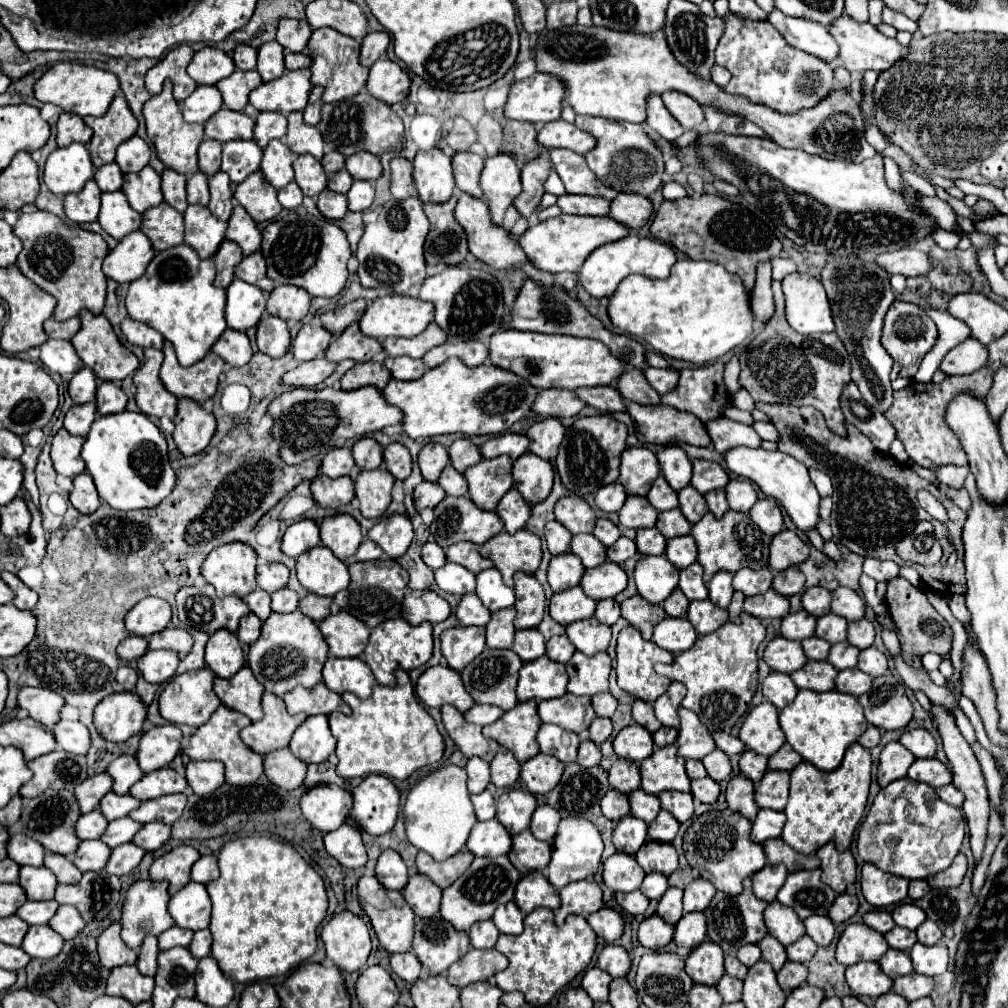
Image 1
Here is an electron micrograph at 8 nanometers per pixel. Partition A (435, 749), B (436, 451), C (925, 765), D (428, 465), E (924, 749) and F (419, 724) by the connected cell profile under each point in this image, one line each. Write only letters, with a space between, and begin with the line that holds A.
A F
B D
C
E

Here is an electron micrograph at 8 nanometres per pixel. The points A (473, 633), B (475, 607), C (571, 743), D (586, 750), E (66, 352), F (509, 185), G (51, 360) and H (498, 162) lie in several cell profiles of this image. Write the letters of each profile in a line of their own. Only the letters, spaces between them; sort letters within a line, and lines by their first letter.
A
B
C
D
E G
F H

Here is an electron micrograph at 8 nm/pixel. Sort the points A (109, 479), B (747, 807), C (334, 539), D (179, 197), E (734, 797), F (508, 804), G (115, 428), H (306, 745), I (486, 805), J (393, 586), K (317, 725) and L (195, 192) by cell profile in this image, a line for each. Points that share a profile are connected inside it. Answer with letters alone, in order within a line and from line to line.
A G
B E
C
D
F
H K
I
J
L

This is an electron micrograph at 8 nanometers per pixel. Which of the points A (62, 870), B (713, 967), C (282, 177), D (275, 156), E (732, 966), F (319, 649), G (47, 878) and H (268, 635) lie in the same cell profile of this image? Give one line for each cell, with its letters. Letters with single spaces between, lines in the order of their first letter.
A
B
C D
E
F H
G

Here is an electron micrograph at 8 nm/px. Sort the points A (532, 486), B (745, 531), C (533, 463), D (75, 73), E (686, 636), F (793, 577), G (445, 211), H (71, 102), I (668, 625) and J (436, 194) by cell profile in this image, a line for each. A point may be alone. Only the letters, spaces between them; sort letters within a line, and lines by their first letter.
A C
B
D H
E I
F
G
J

